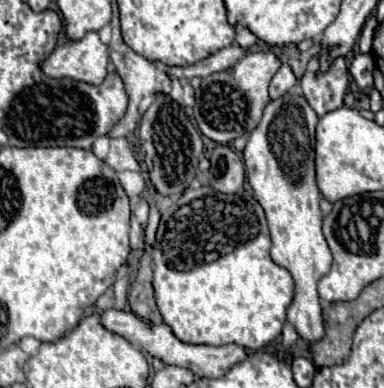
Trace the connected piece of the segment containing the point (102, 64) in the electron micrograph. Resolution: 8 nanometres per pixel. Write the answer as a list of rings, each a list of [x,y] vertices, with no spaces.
[[[90,31],[78,41],[66,41],[56,47],[42,63],[42,71],[54,79],[72,77],[76,81],[100,85],[108,73],[108,59],[108,45],[100,41],[98,31]]]

